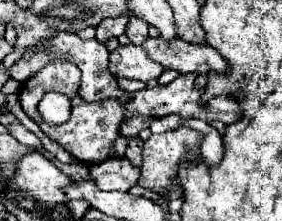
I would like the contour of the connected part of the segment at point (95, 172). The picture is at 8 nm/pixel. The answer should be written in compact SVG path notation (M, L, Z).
M126 157L108 159L106 163L98 163L90 167L90 177L94 179L100 191L130 191L132 185L138 183L140 169L136 169Z

